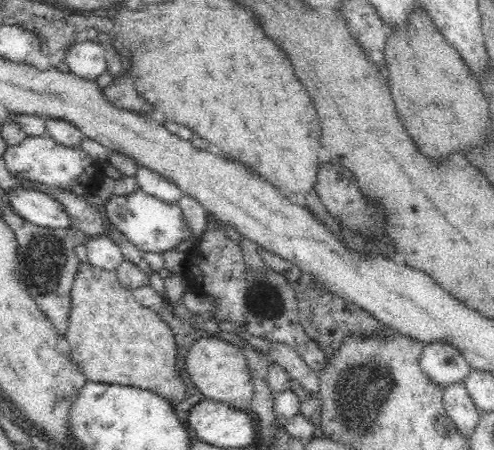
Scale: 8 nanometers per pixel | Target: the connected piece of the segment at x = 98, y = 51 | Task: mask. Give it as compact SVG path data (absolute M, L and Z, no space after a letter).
M95 39L70 45L64 61L68 71L88 80L96 80L107 69L104 46Z

